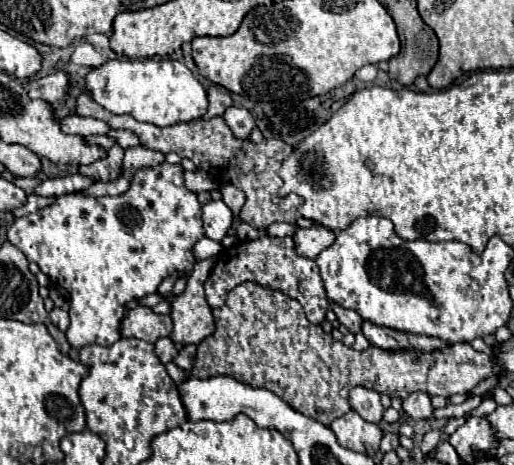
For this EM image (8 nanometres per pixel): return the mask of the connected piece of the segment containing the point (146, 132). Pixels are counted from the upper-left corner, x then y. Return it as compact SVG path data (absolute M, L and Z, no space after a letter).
M80 93L76 99L76 115L80 117L94 117L100 121L106 121L110 129L130 129L140 137L142 147L160 151L160 153L176 153L180 157L188 157L194 161L194 165L200 171L208 171L214 175L214 179L220 179L224 183L234 183L246 193L246 205L240 211L240 219L252 225L254 229L266 229L268 225L276 221L288 221L294 223L296 207L302 205L302 199L298 195L278 197L278 187L282 185L278 177L278 169L282 161L290 155L290 145L286 145L280 139L264 139L262 143L250 143L244 139L234 137L230 127L222 117L212 117L210 121L188 121L188 123L176 123L170 127L156 127L152 123L140 123L134 121L130 115L114 115L106 109L102 109L98 103L94 103L86 93Z

